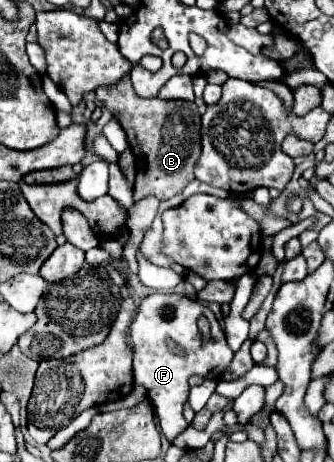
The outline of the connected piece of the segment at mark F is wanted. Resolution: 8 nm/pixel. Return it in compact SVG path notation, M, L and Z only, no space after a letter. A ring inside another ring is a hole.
M149 294L139 306L131 322L131 348L133 348L133 382L141 384L147 390L147 396L155 408L163 434L173 442L177 434L187 428L183 411L189 396L189 378L193 374L209 380L221 380L223 370L233 360L233 352L225 340L225 334L219 328L215 314L197 300L191 300L181 294ZM163 308L173 308L173 318L163 318ZM199 316L205 316L211 324L211 340L203 340L201 330L197 328ZM167 340L179 344L185 354L171 354L167 350Z

